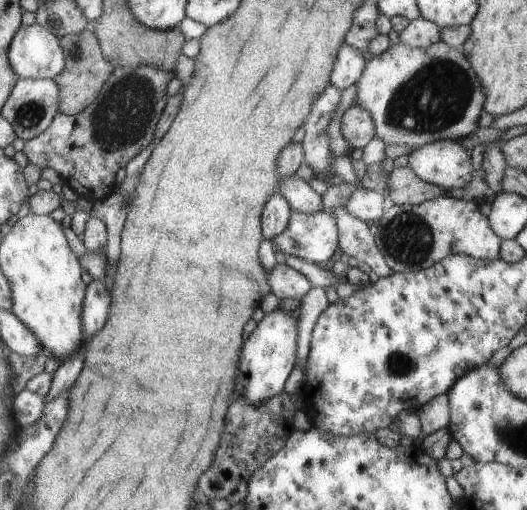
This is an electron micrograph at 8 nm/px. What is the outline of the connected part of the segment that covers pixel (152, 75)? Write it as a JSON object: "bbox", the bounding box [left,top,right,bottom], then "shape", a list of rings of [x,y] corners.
{"bbox":[23,66,173,203],"shape":[[[137,66],[137,68],[117,67],[107,78],[97,98],[85,106],[81,113],[65,115],[57,113],[51,125],[44,133],[24,142],[23,154],[27,162],[37,166],[54,170],[62,182],[81,198],[90,203],[101,202],[115,190],[115,175],[117,170],[125,167],[127,162],[148,146],[153,138],[155,126],[161,117],[165,106],[165,84],[171,80],[173,71],[165,72],[153,66]]]}

